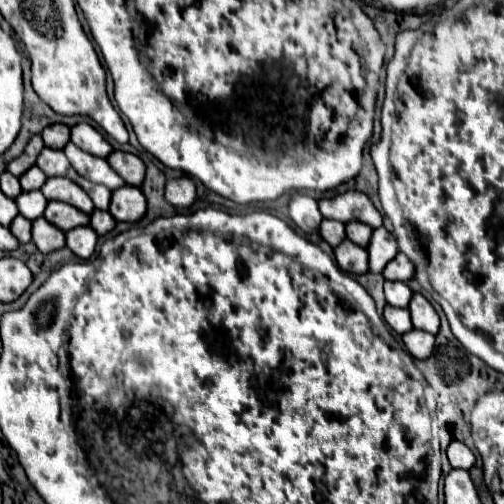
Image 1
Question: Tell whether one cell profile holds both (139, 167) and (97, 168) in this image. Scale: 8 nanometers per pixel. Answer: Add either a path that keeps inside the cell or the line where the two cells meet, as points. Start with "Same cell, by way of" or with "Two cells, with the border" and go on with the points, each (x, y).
Two cells, with the border (106, 158), (107, 162), (109, 163), (109, 166), (112, 166), (113, 170), (115, 170), (117, 174), (121, 175), (121, 178), (126, 182), (126, 185)

